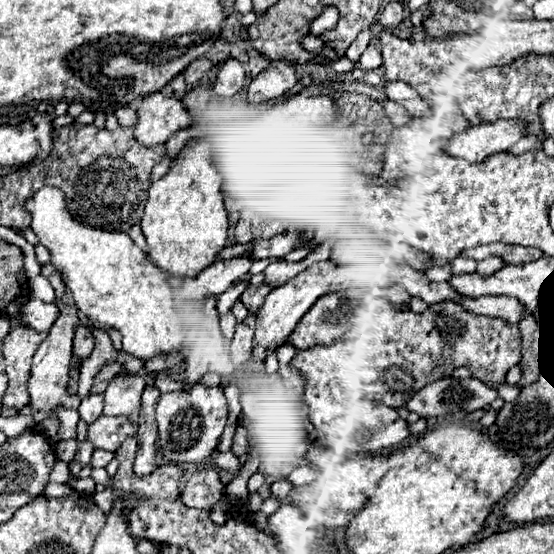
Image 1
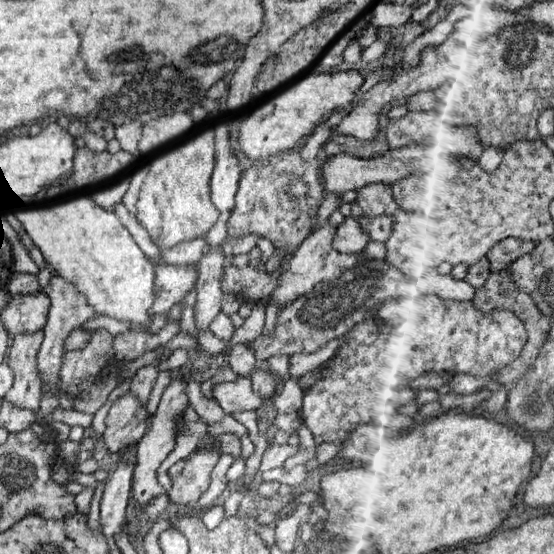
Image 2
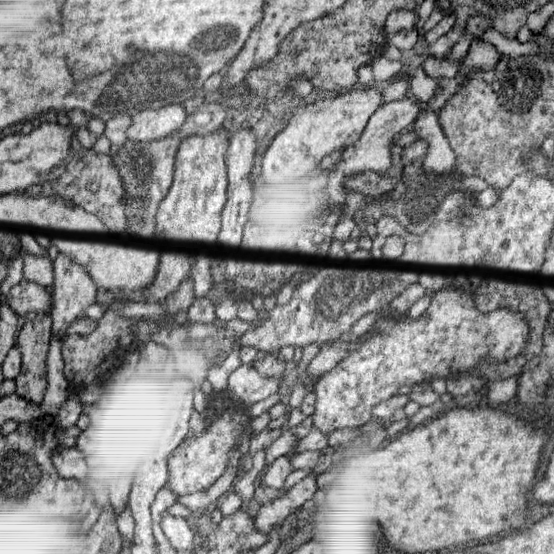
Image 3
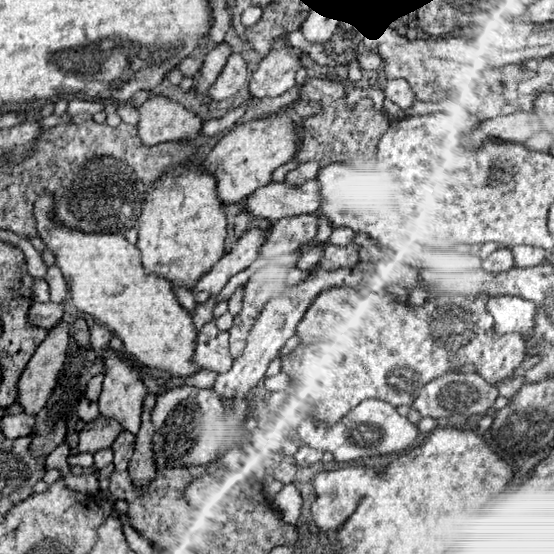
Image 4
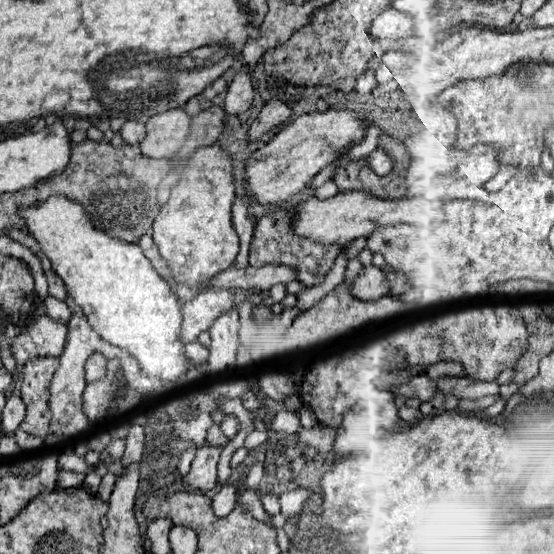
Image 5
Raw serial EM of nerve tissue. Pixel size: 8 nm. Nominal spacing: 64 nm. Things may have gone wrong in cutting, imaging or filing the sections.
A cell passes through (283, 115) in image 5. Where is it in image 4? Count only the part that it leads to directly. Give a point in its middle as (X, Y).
(276, 75)

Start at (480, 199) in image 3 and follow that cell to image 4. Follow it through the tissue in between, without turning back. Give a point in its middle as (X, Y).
(543, 141)

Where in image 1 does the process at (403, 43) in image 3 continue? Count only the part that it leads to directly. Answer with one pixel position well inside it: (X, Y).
(393, 16)

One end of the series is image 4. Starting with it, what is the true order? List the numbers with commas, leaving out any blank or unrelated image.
4, 1, 5, 2, 3

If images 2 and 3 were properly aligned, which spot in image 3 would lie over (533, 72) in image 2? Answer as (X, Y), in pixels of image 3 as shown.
(536, 106)

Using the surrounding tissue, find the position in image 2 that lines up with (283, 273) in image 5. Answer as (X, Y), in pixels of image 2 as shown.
(262, 233)

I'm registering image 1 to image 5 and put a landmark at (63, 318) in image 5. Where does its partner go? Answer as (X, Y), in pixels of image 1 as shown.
(50, 299)

